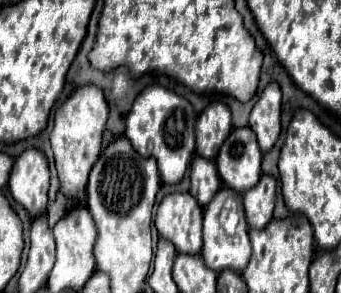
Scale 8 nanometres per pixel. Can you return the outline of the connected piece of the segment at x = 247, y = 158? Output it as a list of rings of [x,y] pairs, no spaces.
[[[233,128],[217,156],[217,170],[225,186],[235,192],[253,188],[261,178],[261,150],[251,128]]]

